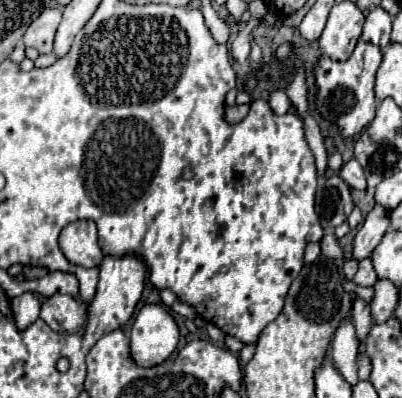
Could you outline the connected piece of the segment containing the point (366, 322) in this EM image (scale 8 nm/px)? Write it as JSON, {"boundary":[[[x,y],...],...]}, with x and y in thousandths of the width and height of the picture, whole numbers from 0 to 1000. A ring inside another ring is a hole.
{"boundary":[[[900,749],[881,754],[881,764],[876,764],[876,799],[881,799],[881,814],[886,814],[891,854],[905,854],[905,844],[915,839],[915,829],[925,819],[925,789],[920,789],[920,769]]]}

